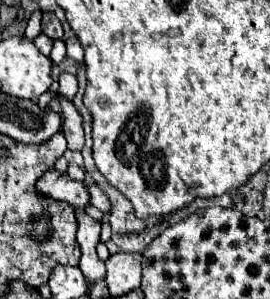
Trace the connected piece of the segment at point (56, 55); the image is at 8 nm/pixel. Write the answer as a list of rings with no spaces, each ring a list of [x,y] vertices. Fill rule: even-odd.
[[[61,39],[55,40],[49,57],[54,63],[59,64],[64,60],[65,56],[66,56],[65,42]]]

